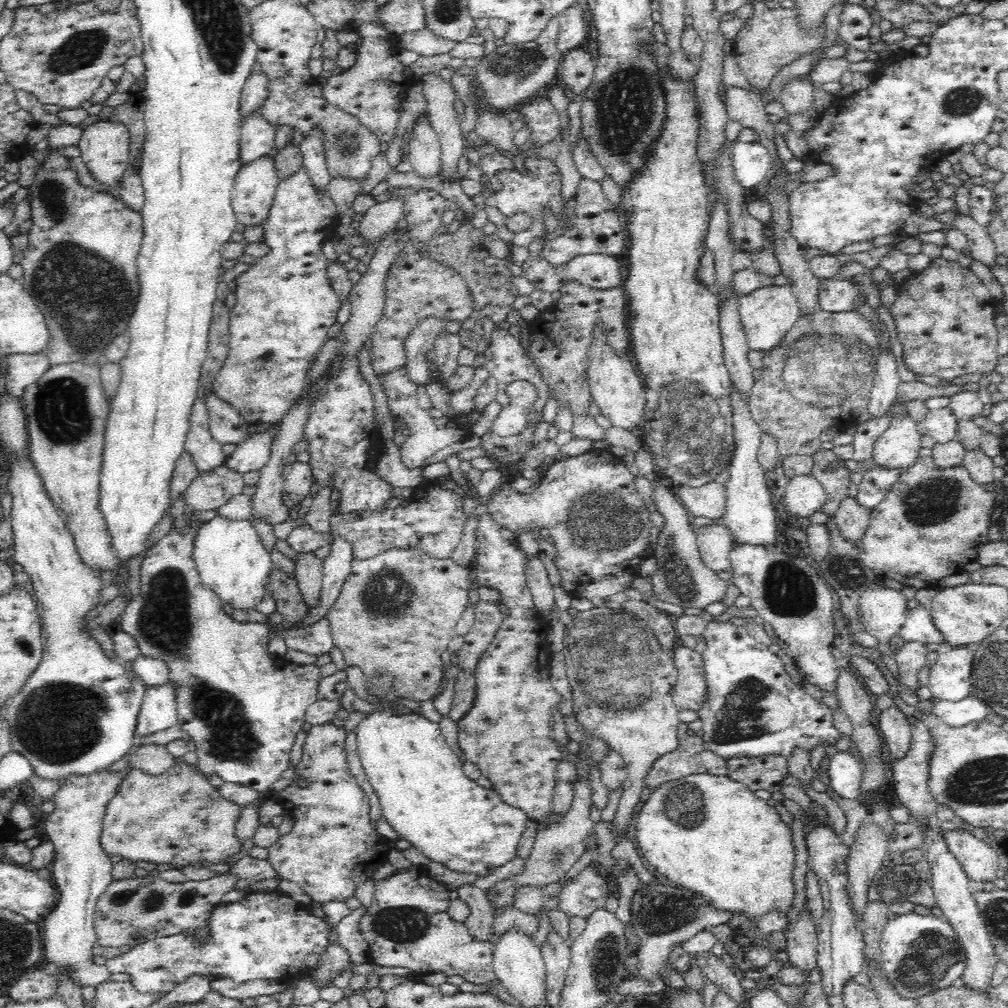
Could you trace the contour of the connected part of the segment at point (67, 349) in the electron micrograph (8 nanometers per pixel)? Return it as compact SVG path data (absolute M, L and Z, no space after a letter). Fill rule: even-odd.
M48 147L45 150L44 160L29 186L33 225L21 263L24 276L20 279L23 288L47 317L48 329L52 333L51 348L47 353L51 366L102 358L104 346L127 330L139 292L136 257L144 236L140 213L126 208L118 196L80 186L75 172L67 168L73 158L62 155L63 149Z

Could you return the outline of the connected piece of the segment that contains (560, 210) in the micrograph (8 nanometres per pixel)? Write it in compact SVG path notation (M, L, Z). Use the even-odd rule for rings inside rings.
M530 151L524 159L524 172L515 168L503 170L497 175L501 182L501 189L486 200L486 205L498 208L500 214L508 218L518 214L532 217L532 224L526 230L516 232L510 243L512 247L527 248L536 238L545 235L544 216L546 214L554 216L558 223L562 222L566 231L573 229L577 217L575 212L566 212L569 198L562 195L562 173L560 173L558 163L550 157L538 155L536 151Z

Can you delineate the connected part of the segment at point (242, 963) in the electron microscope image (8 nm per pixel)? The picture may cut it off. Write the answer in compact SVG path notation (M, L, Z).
M254 888L254 894L236 902L220 903L210 919L212 938L206 944L199 944L187 933L161 936L135 944L122 954L108 957L107 970L112 973L127 973L140 992L170 991L194 974L212 980L235 980L238 984L250 980L293 981L299 974L308 973L318 962L317 956L328 944L326 921L314 916L310 907L294 901L280 889L265 892Z

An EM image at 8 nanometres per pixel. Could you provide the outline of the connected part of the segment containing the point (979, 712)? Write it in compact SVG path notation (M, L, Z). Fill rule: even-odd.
M972 696L958 703L938 700L936 704L934 703L933 711L941 722L951 728L961 728L981 722L991 713L992 710L988 708L988 705L978 697Z

